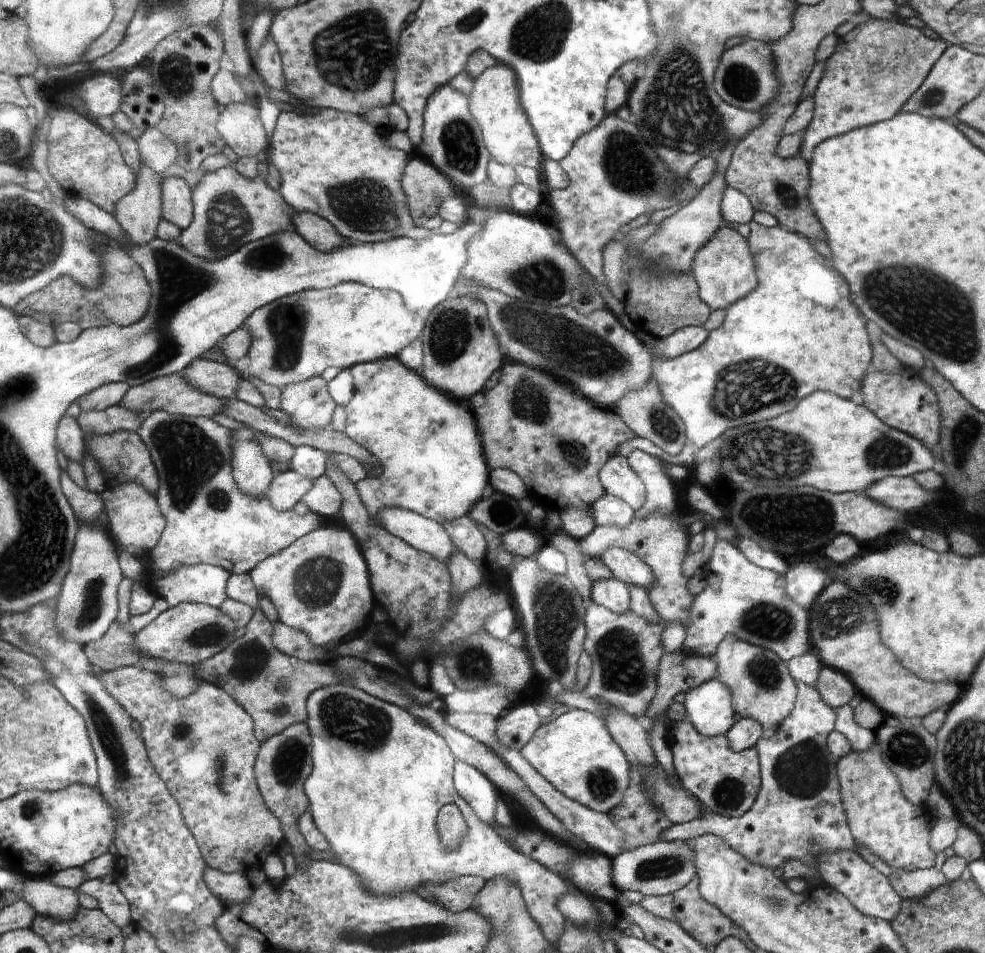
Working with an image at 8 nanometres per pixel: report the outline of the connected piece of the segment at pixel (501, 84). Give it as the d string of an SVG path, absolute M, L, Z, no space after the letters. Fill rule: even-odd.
M498 62L486 68L478 78L475 78L474 88L469 96L471 113L483 130L485 144L492 159L513 167L522 165L538 170L541 148L538 148L537 136L523 108L515 70Z

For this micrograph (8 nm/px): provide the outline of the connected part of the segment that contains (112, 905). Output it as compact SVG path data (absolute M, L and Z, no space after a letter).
M113 875L90 879L79 889L82 893L96 898L100 903L99 909L104 910L120 928L134 922L131 902Z

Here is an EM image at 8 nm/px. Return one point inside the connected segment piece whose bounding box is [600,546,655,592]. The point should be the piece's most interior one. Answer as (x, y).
(626, 567)

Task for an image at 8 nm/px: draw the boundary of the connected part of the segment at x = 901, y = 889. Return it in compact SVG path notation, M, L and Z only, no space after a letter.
M939 865L929 869L896 872L888 877L892 888L903 899L919 899L942 888L947 882L947 876Z

